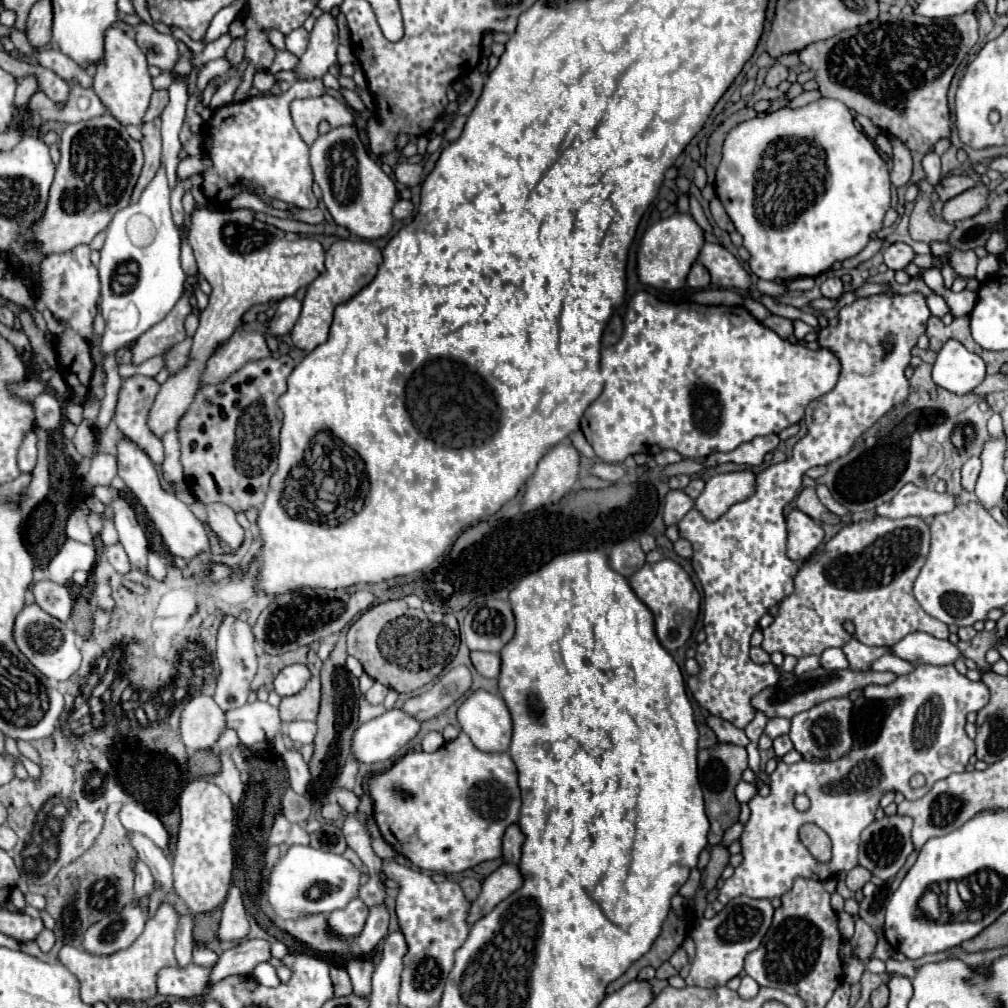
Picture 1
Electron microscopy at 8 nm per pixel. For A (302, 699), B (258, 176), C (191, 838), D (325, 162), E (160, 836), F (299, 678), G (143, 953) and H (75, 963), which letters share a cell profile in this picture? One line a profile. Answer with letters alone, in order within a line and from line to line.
A
B
C
D
E
F
G H

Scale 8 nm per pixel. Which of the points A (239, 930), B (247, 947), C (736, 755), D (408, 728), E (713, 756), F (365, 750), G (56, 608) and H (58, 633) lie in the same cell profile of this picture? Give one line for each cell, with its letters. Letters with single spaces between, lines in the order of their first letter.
A
B
C E
D F
G
H

